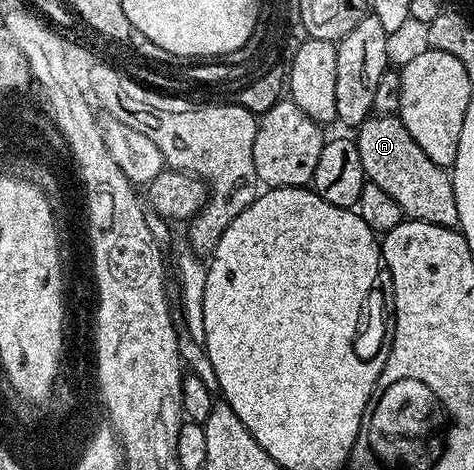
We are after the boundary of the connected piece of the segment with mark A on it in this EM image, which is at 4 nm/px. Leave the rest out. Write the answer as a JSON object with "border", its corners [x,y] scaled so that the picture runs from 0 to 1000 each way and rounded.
{"border":[[[840,243],[774,247],[774,255],[747,281],[753,326],[762,326],[762,360],[772,387],[812,402],[838,436],[846,436],[859,466],[886,466],[914,479],[966,485],[964,419],[945,357],[924,355],[871,300],[863,274]]]}

